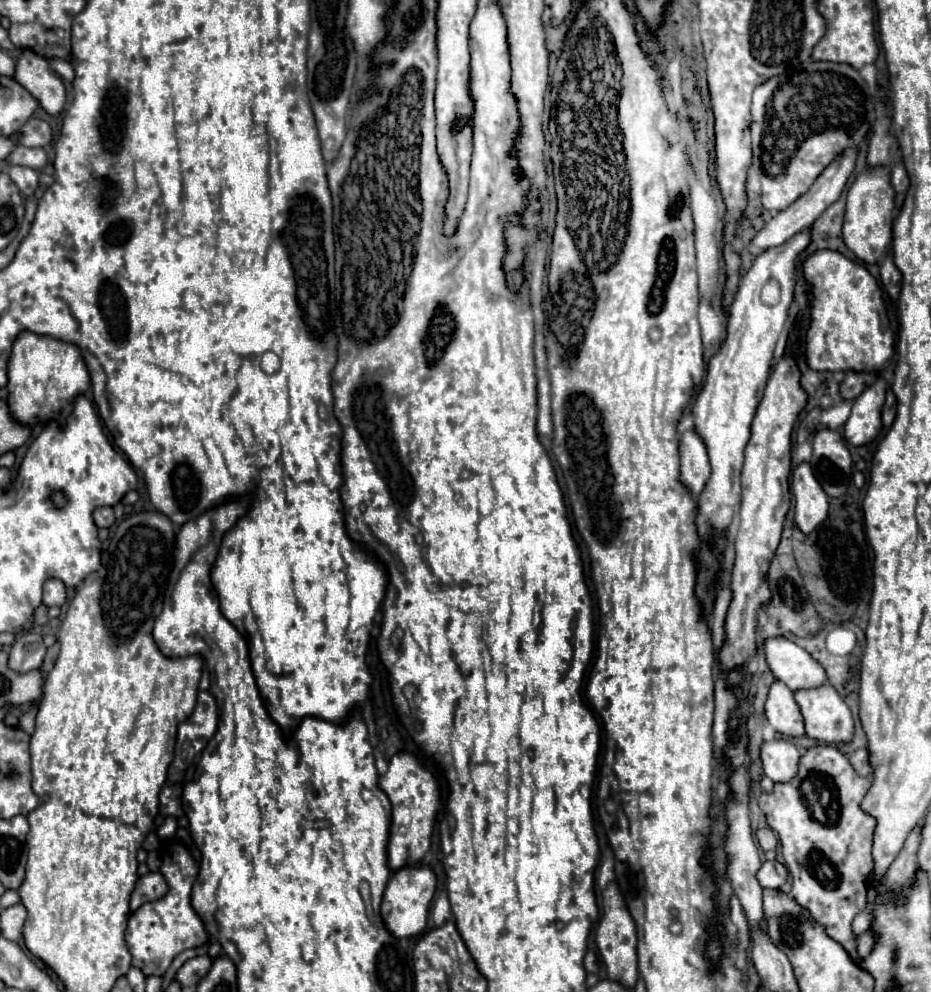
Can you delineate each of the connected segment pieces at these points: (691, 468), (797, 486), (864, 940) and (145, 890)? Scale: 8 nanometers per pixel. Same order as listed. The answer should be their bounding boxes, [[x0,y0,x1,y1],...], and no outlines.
[[678,429,710,499],[792,463,828,535],[856,929,876,963],[130,873,166,911]]

